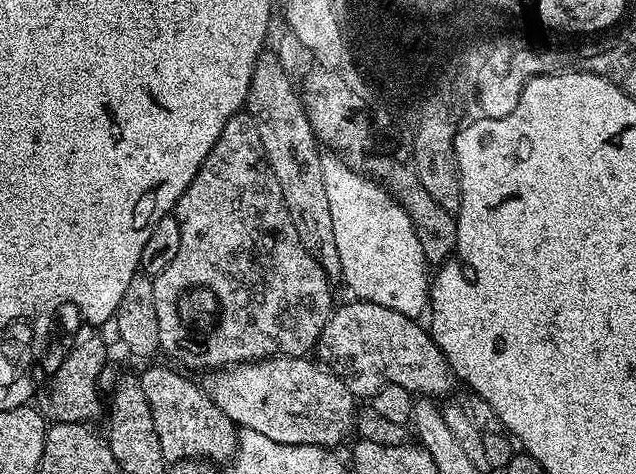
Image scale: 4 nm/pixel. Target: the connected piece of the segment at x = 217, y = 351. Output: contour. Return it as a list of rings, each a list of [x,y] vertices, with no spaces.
[[[239,112],[232,116],[232,120],[228,120],[228,124],[224,126],[224,132],[220,132],[220,140],[216,140],[216,144],[212,148],[212,152],[208,152],[208,156],[204,160],[204,164],[200,164],[200,168],[196,172],[196,176],[192,180],[192,184],[188,184],[188,188],[184,192],[184,196],[180,196],[176,207],[176,217],[180,224],[180,248],[176,252],[176,256],[172,260],[172,264],[168,264],[168,268],[164,268],[164,272],[153,275],[155,286],[155,306],[156,306],[156,321],[159,324],[159,347],[161,351],[166,352],[170,358],[175,358],[179,362],[179,367],[190,370],[206,370],[205,372],[213,372],[221,370],[228,366],[236,366],[239,362],[256,362],[259,358],[269,358],[271,356],[281,356],[284,358],[305,358],[319,345],[319,338],[324,332],[324,326],[328,324],[328,320],[332,311],[335,309],[336,301],[330,295],[331,279],[326,277],[325,272],[320,268],[320,264],[316,264],[316,260],[312,260],[312,256],[308,256],[308,252],[304,248],[304,244],[300,244],[300,236],[296,236],[296,224],[292,224],[292,220],[288,216],[288,208],[284,208],[284,196],[280,196],[280,184],[276,184],[276,176],[272,172],[272,168],[266,159],[264,152],[264,144],[260,144],[260,132],[256,132],[256,124],[254,117],[248,112]]]

